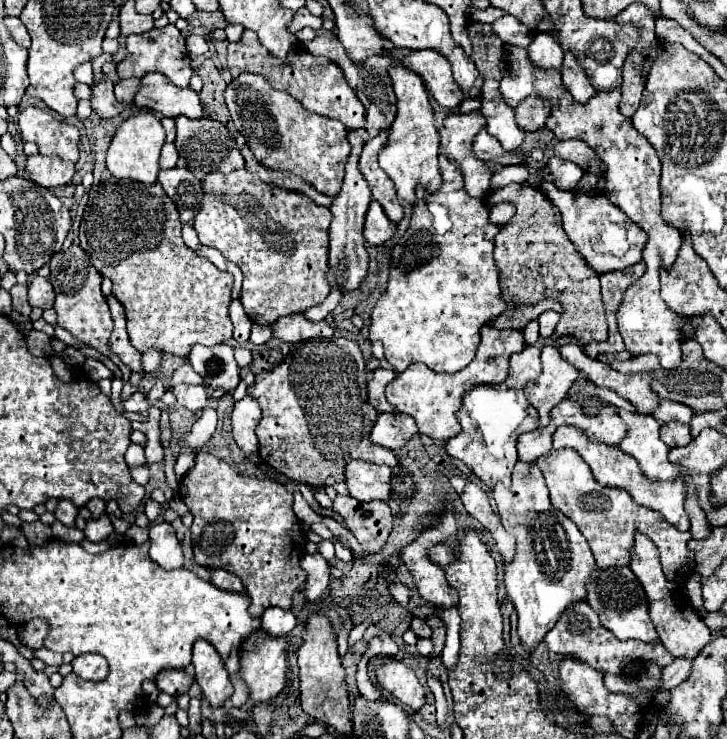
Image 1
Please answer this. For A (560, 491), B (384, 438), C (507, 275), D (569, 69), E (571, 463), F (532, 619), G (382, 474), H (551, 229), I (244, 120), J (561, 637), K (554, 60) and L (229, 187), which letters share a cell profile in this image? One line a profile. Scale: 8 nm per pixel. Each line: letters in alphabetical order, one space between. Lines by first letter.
A E
B
C H
D
F
G
I
J
K
L

